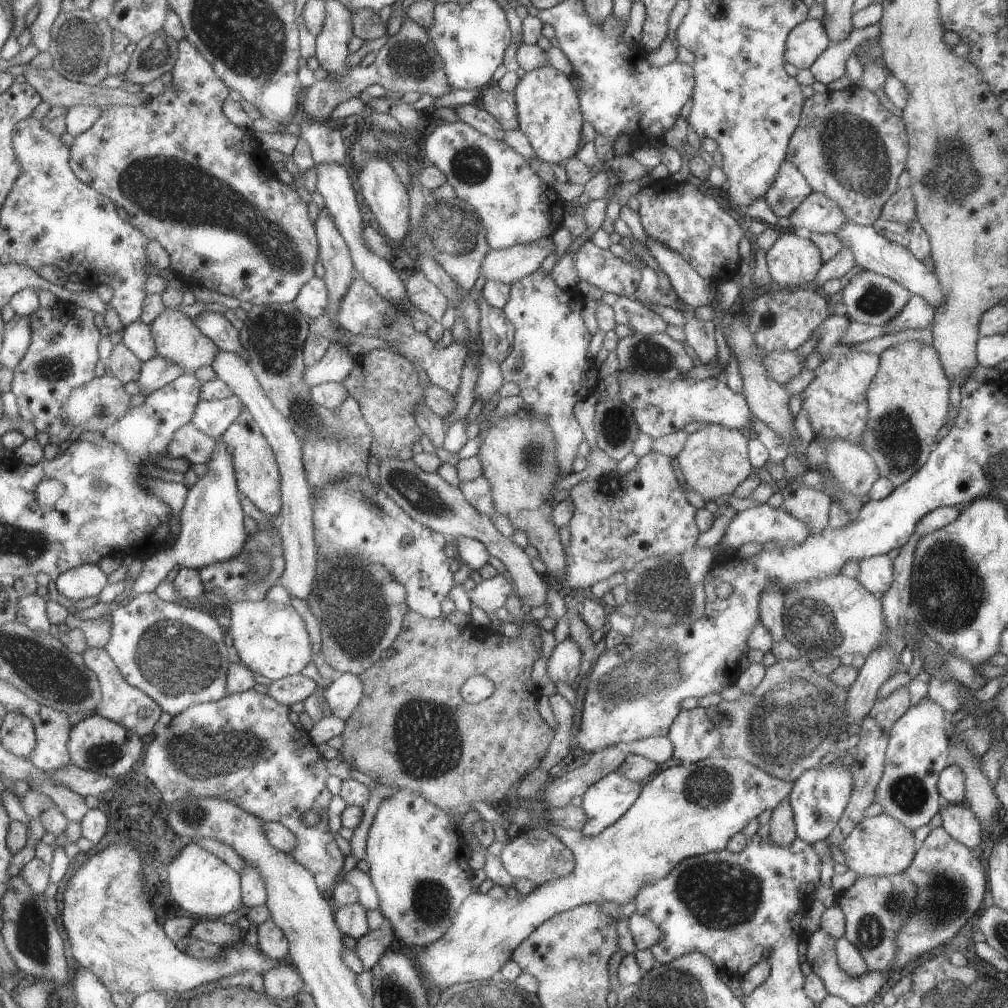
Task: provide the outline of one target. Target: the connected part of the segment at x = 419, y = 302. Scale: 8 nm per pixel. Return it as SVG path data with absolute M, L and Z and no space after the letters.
M419 270L408 278L404 288L408 299L418 308L420 315L429 315L433 322L439 321L449 306L445 296Z

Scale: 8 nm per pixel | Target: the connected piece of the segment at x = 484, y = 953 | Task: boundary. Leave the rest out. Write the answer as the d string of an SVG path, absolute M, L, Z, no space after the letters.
M715 754L696 763L680 764L659 772L642 785L638 797L625 814L596 835L587 836L580 830L564 829L544 822L544 828L574 854L573 870L516 898L494 899L487 893L472 892L457 908L445 934L423 947L423 956L421 960L415 960L415 964L426 985L439 986L441 990L457 983L490 979L511 958L513 949L550 916L582 904L611 901L622 905L632 902L644 884L663 878L684 858L725 849L730 836L763 810L775 809L779 802L787 799L791 788L792 782L768 775L742 758Z

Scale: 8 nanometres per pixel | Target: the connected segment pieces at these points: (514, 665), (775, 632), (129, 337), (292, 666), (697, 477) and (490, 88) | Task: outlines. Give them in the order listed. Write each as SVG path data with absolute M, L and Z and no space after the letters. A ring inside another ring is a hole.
M407 611L404 614L399 634L389 645L389 648L377 659L369 668L366 668L358 676L362 684L362 697L357 708L352 712L347 720L344 720L344 729L340 734L342 737L342 747L339 750L339 757L343 762L347 762L354 770L358 770L369 776L377 785L385 785L396 789L409 789L420 794L428 803L438 806L443 812L451 817L463 816L467 811L473 810L474 802L486 802L494 806L499 799L505 796L505 793L511 791L514 785L519 782L535 764L545 756L552 736L551 728L543 721L543 718L537 713L535 704L540 696L537 687L531 682L531 667L533 662L540 658L541 639L539 633L543 631L539 625L533 622L533 619L525 623L525 628L514 638L505 637L501 633L489 628L481 628L477 625L467 624L460 627L451 624L445 616L436 619L428 619L413 611ZM473 675L481 675L493 683L494 691L485 700L477 704L467 704L459 696L459 688L467 678Z
M770 585L760 594L758 602L760 621L769 631L773 643L784 639L783 603L783 591L780 591L774 585Z
M139 320L123 330L120 339L143 361L150 361L158 354L158 344L151 325Z
M269 599L253 601L233 601L229 606L229 632L232 644L239 658L254 672L272 681L297 675L311 660L309 636L303 619L293 607Z
M705 423L704 428L688 434L684 447L676 459L687 486L705 500L714 500L719 497L727 497L728 494L731 495L735 487L749 476L752 467L748 459L748 440L742 432L739 429L725 428L713 423Z
M495 82L481 89L478 96L485 112L495 118L503 130L518 126L513 90L501 90Z

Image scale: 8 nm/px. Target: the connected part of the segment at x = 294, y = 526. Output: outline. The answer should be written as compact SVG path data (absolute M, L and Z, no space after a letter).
M220 350L212 367L217 372L218 378L226 382L234 390L234 394L242 400L244 406L253 413L261 430L268 437L276 452L282 474L282 499L284 500L284 510L281 514L278 530L282 536L286 560L286 569L279 582L287 590L290 597L297 597L306 602L306 596L311 590L314 579L317 552L312 527L310 486L307 484L301 460L301 441L289 426L289 419L267 396L249 361L245 360L239 353Z

